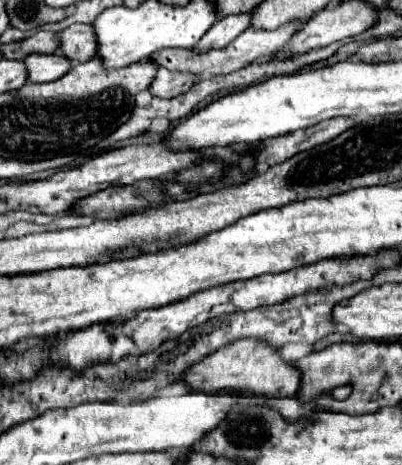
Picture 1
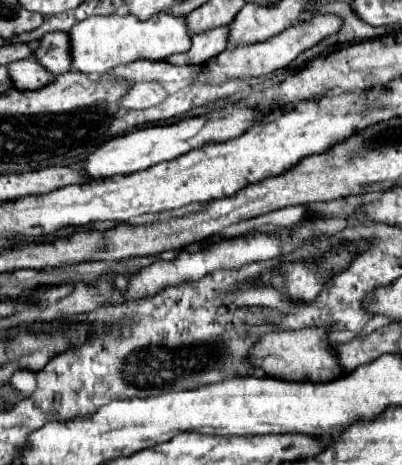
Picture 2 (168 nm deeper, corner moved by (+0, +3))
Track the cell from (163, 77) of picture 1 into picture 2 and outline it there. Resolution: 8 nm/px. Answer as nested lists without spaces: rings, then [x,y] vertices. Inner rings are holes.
[[[131,84],[127,96],[123,96],[121,106],[127,110],[141,110],[161,104],[167,98],[167,92],[159,84]]]

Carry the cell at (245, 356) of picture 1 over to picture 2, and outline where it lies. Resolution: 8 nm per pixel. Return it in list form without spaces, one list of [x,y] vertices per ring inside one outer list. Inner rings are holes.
[[[303,328],[303,330],[283,330],[269,332],[257,340],[247,356],[247,364],[253,370],[261,370],[265,376],[273,376],[289,382],[327,382],[339,378],[341,370],[335,360],[331,346],[325,344],[325,328]]]

